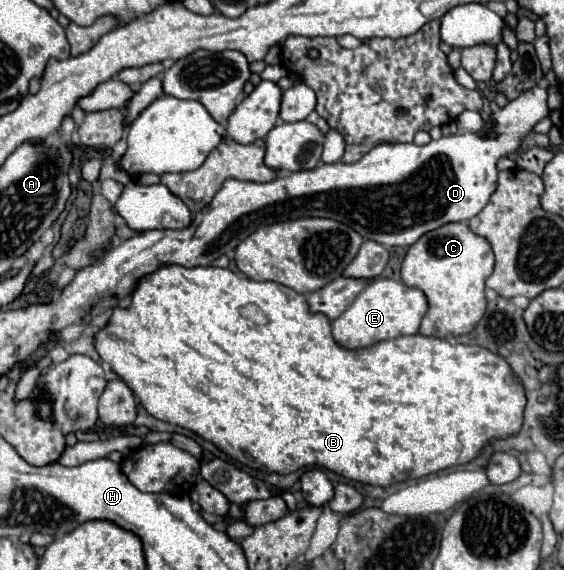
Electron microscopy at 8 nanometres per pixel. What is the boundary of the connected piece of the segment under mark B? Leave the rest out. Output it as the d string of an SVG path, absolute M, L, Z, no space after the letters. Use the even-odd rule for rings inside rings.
M165 266L147 278L143 278L133 294L133 304L129 308L115 308L109 324L95 336L95 348L103 362L127 382L127 386L139 396L145 410L169 424L177 424L201 436L203 440L215 444L233 460L261 470L265 474L291 474L301 468L329 468L335 474L341 474L349 480L371 484L371 486L391 486L393 482L423 478L451 466L467 464L475 460L481 450L491 444L495 438L515 436L523 426L523 412L527 406L527 396L523 392L521 380L511 372L511 366L503 356L483 348L483 346L465 346L449 344L441 338L427 338L421 334L399 336L393 340L377 342L363 350L343 350L331 336L331 324L323 314L311 314L305 302L305 296L295 290L275 284L275 282L255 282L233 274L229 268L183 268L183 266ZM255 304L255 322L243 316L243 308ZM505 376L513 376L513 382L505 382Z

